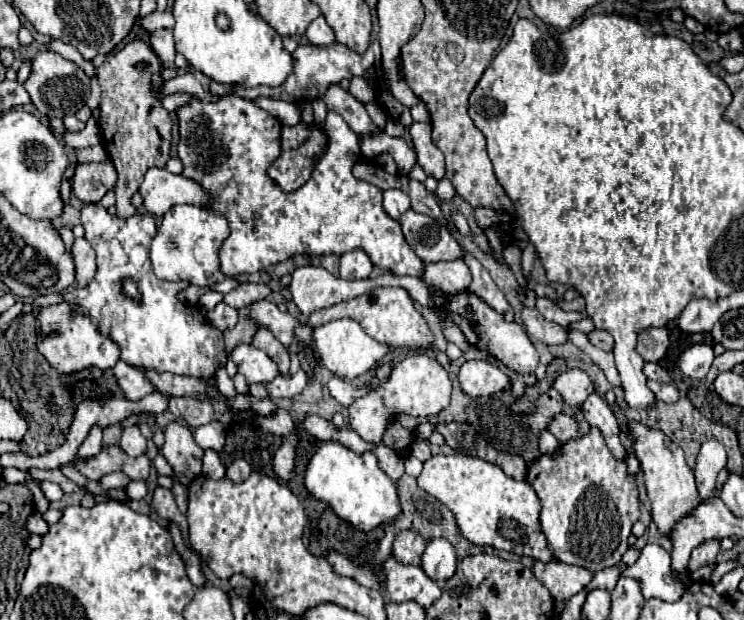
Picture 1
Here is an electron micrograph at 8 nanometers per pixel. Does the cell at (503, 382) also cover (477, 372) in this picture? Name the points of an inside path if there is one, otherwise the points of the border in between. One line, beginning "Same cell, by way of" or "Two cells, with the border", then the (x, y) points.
Same cell, by way of (491, 369)

